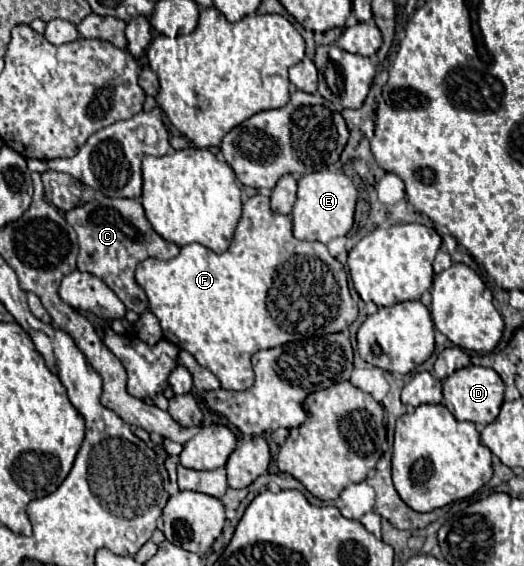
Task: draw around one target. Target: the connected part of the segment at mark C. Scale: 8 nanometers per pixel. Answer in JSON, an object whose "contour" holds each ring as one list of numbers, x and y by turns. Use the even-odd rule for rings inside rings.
{"contour":[[97,196,95,200,65,212,65,220,73,226,79,236,79,258,77,268,101,278,117,298,133,312,143,314,147,310,147,296,143,288,135,282,135,268,145,258,175,258,179,246,163,240,147,222,143,206,139,200,127,198,107,198]]}

